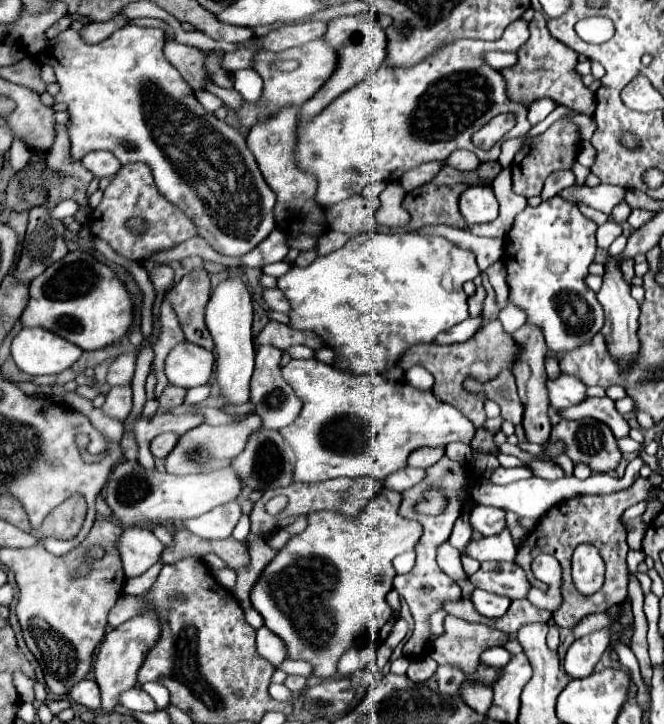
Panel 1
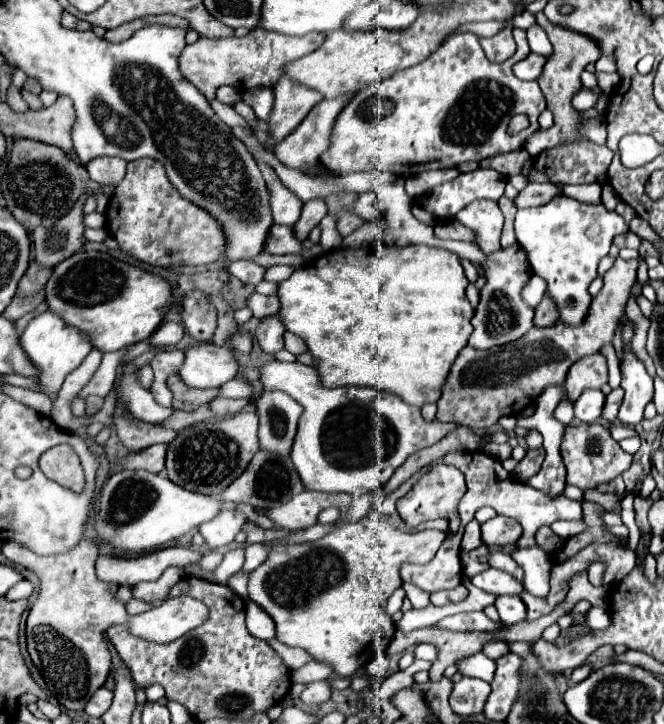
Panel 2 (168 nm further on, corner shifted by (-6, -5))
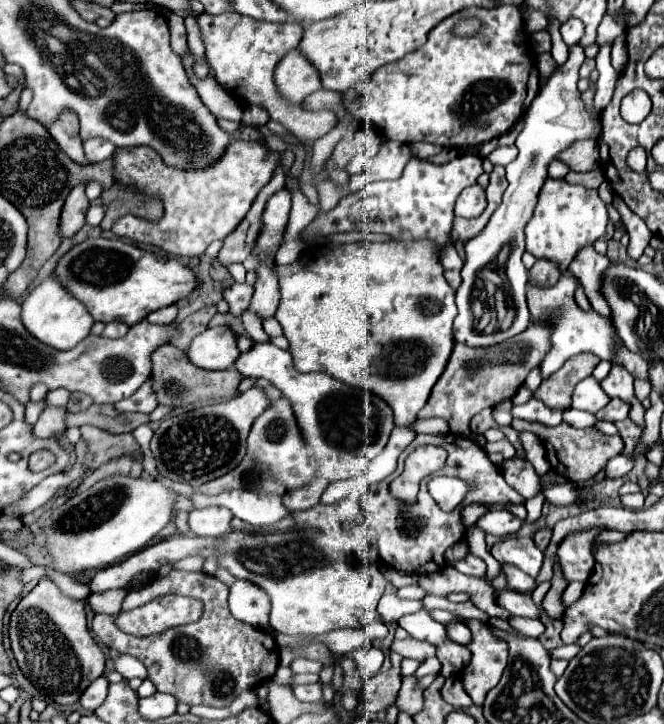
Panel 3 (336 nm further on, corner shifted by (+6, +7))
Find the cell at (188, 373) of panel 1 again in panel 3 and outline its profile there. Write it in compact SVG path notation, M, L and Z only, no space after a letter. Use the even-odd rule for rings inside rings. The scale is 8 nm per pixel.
M228 326L208 328L190 342L186 356L202 370L226 370L240 356L236 334Z

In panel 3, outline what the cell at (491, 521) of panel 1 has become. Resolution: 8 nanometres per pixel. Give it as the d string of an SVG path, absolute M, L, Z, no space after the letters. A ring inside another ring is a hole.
M492 508L492 510L488 510L486 514L482 514L478 518L476 526L480 530L484 530L486 534L504 538L504 536L510 536L510 534L518 532L518 528L522 526L522 520L518 516L514 516L512 512L508 512L508 510Z

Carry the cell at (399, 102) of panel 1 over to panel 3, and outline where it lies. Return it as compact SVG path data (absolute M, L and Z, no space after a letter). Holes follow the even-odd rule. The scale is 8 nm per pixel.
M496 6L496 8L466 8L464 13L453 14L442 20L428 35L428 42L416 52L404 56L394 64L378 68L368 80L358 82L342 94L342 104L352 118L370 122L380 128L386 140L402 144L430 142L448 148L470 148L508 132L518 118L524 116L532 96L538 92L538 70L534 60L526 54L526 40L518 34L524 26L518 6ZM463 18L478 18L484 22L482 32L472 38L455 36L452 29Z

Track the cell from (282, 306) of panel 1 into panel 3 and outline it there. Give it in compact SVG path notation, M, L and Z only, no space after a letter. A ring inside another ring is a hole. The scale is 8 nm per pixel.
M234 282L230 288L226 288L224 290L224 300L230 304L230 314L240 316L248 308L252 292L254 292L254 288L250 284L246 284L246 282L244 284Z

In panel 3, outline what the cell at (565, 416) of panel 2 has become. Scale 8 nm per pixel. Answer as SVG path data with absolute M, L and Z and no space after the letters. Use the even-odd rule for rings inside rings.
M534 396L526 404L514 406L512 416L514 418L524 418L524 420L538 420L538 422L548 424L548 426L556 426L556 424L562 422L562 410L550 408L550 406L546 406L542 400L538 400Z

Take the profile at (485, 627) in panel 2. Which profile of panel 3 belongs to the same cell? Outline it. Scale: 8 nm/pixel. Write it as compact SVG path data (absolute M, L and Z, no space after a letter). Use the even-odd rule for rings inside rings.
M512 616L512 618L508 618L508 624L514 628L514 630L518 630L518 632L522 632L522 634L526 634L526 636L540 636L542 632L544 632L544 624L538 620L538 618L520 618L520 616Z

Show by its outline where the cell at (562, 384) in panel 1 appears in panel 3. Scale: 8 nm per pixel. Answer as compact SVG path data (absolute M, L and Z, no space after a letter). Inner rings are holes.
M588 376L576 384L576 390L572 394L572 408L596 414L600 408L604 408L604 404L608 404L608 400L610 398L604 394L598 380Z

